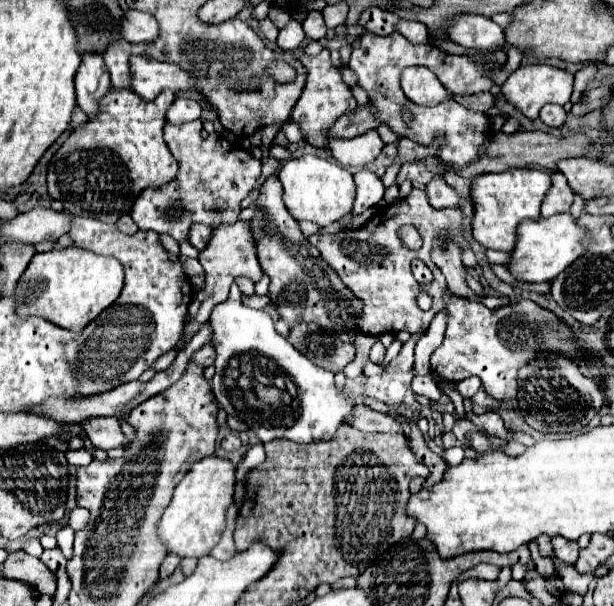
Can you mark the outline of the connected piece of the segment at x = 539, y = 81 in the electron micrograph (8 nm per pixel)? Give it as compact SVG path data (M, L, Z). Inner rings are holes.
M547 64L519 66L501 86L501 94L505 96L505 100L515 108L519 108L523 116L527 116L529 120L537 120L539 110L545 104L567 104L571 100L571 92L573 92L573 74Z

